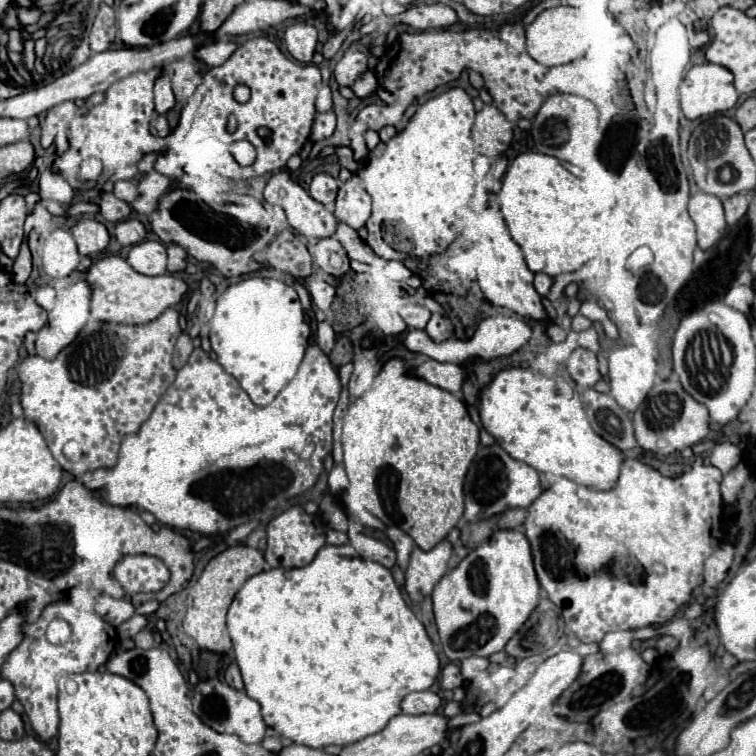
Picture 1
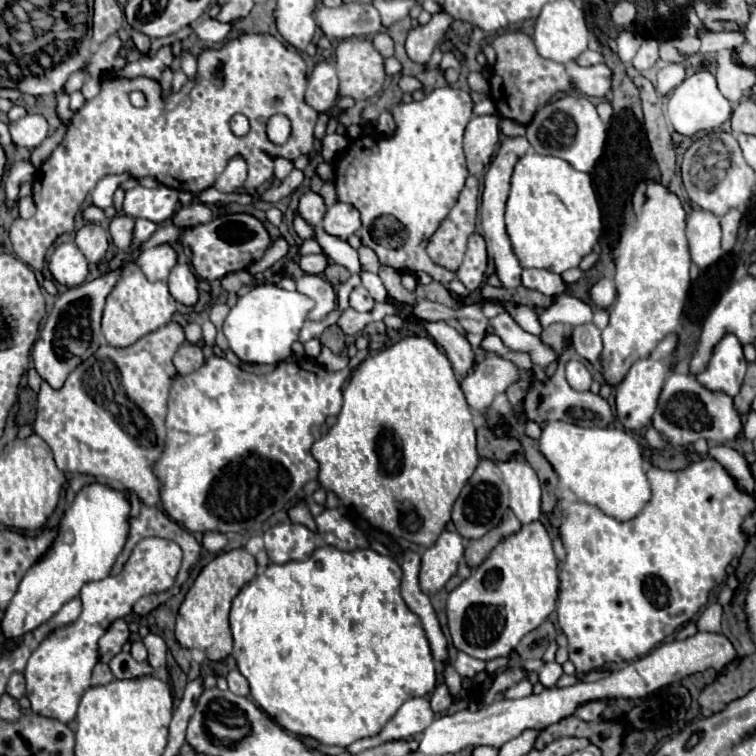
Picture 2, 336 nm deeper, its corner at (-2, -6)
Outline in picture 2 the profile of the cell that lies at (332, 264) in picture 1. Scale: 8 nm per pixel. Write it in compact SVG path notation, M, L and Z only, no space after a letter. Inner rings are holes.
M310 254L310 256L302 256L300 258L300 268L306 272L306 274L324 274L328 266L328 258L326 254Z

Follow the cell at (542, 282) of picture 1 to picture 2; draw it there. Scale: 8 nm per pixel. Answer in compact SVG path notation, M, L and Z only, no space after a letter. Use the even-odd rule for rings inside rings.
M526 268L522 274L522 284L526 288L538 290L546 296L560 296L566 292L566 282L562 280L562 276L548 272L548 270L538 270L538 268Z

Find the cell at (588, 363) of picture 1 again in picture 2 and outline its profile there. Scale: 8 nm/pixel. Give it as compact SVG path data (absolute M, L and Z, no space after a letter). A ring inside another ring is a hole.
M572 358L566 364L566 380L574 390L590 390L592 384L592 374L588 372L586 364L580 358Z

